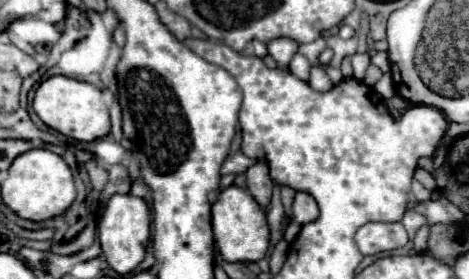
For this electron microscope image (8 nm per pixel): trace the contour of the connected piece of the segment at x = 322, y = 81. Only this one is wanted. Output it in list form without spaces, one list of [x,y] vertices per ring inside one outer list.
[[[312,66],[308,82],[310,82],[310,86],[312,86],[314,90],[320,90],[320,92],[330,90],[330,88],[334,86],[334,84],[332,84],[332,80],[328,78],[328,74],[326,74],[324,66]]]

